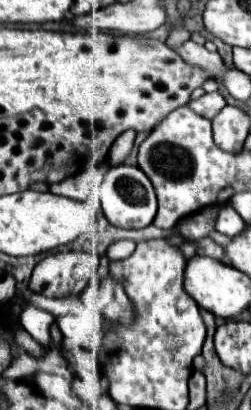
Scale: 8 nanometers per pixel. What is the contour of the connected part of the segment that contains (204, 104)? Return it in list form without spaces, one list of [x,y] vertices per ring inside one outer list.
[[[204,93],[200,99],[188,101],[188,107],[194,113],[198,113],[198,115],[202,115],[206,119],[212,119],[224,105],[226,105],[226,101],[224,101],[224,97],[220,93]]]

